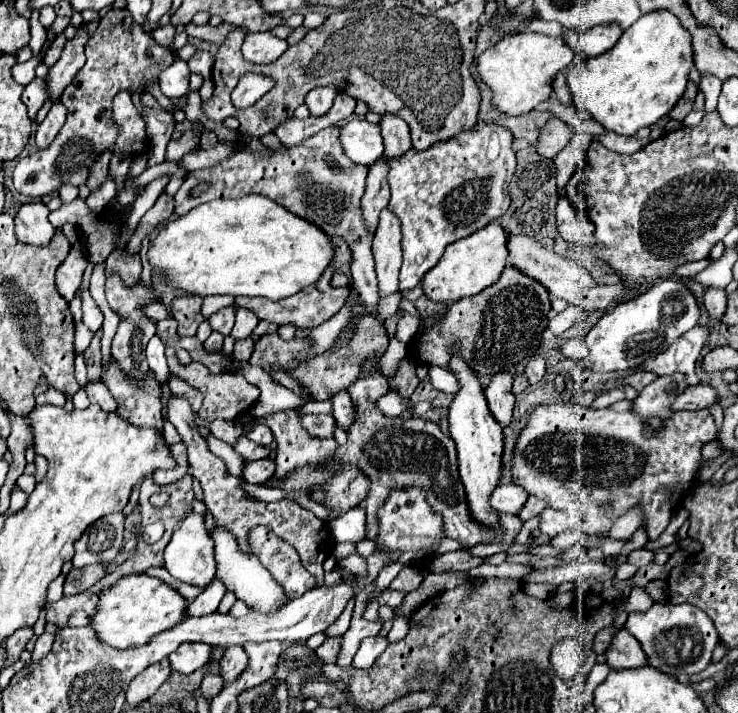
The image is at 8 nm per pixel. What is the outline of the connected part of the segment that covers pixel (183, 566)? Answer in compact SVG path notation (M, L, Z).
M193 512L181 522L181 528L173 532L171 542L165 548L165 568L179 582L193 584L193 586L207 586L207 582L215 576L215 564L217 564L215 562L215 542L205 530L203 516Z

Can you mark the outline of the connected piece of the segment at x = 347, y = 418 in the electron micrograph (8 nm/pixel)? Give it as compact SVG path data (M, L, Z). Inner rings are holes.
M347 392L335 394L335 398L331 398L331 402L333 402L333 416L337 420L337 426L341 430L349 430L351 424L355 422L355 414L357 414L349 394Z

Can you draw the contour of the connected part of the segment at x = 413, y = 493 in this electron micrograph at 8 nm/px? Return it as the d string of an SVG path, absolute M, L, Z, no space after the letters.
M407 488L407 490L395 490L391 492L391 498L387 498L387 502L379 508L377 512L379 516L379 540L377 540L377 550L381 548L391 548L391 550L401 550L401 552L419 552L421 550L421 558L423 562L431 560L433 552L429 552L431 546L437 546L437 542L441 540L441 518L439 514L431 512L431 508L427 506L425 498L423 498L423 490L415 490L415 488Z

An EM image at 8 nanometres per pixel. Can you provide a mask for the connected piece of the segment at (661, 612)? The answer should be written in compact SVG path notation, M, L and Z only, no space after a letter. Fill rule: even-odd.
M657 602L647 612L631 612L625 630L629 630L643 646L643 652L649 658L649 666L673 674L673 676L689 676L705 670L711 662L711 652L719 644L719 636L711 618L693 604L671 604ZM663 638L667 642L663 650Z

